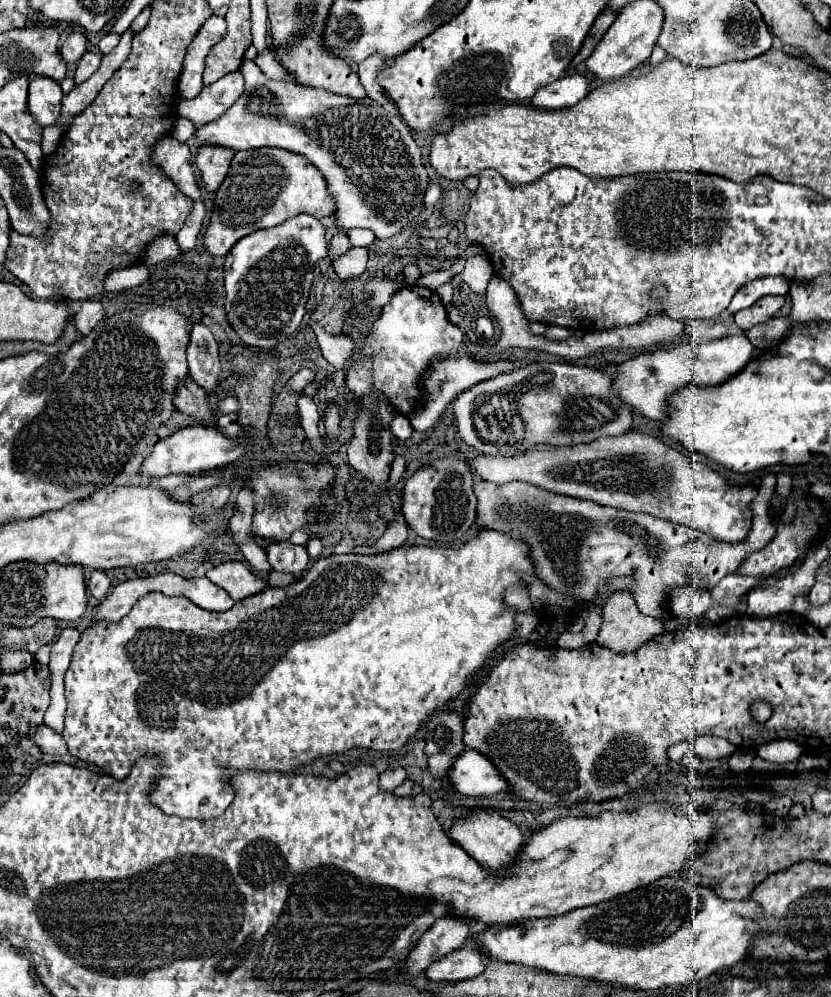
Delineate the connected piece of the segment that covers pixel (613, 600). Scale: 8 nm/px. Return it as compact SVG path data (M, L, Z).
M612 593L606 601L606 605L602 607L602 627L598 631L596 643L616 651L616 653L634 653L634 649L640 649L646 641L654 639L656 635L664 633L664 621L658 617L646 617L644 613L640 613L640 609L636 607L634 599L628 593Z

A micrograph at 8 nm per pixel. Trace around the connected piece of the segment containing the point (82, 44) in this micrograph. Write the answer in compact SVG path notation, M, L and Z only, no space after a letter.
M72 33L66 41L64 41L64 45L62 45L62 49L60 49L60 53L62 53L62 59L66 61L66 63L76 63L84 53L86 53L86 37L82 35L82 33Z

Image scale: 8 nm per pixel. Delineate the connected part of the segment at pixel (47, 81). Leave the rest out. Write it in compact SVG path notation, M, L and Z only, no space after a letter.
M32 77L28 109L40 127L50 127L60 119L62 89L50 77Z

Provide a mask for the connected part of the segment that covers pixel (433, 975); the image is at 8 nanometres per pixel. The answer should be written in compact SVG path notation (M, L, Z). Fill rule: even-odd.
M476 947L456 949L448 953L442 961L434 961L434 965L426 967L426 977L432 981L464 981L474 979L486 969L484 957Z

